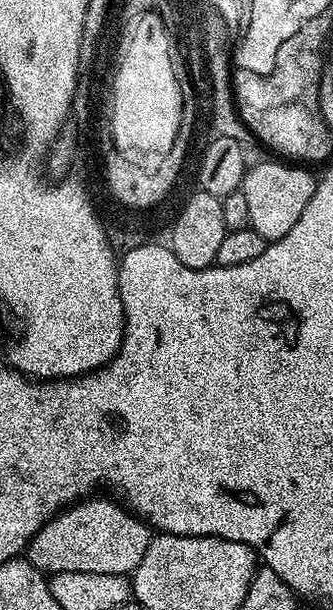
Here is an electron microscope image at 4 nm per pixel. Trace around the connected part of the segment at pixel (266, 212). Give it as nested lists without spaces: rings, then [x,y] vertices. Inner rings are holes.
[[[269,160],[266,164],[257,164],[248,169],[245,181],[239,191],[247,198],[247,210],[251,213],[249,227],[255,229],[267,242],[283,238],[283,234],[291,231],[291,226],[299,222],[303,210],[307,210],[307,202],[311,202],[311,194],[315,194],[317,180],[305,166],[293,162]]]

